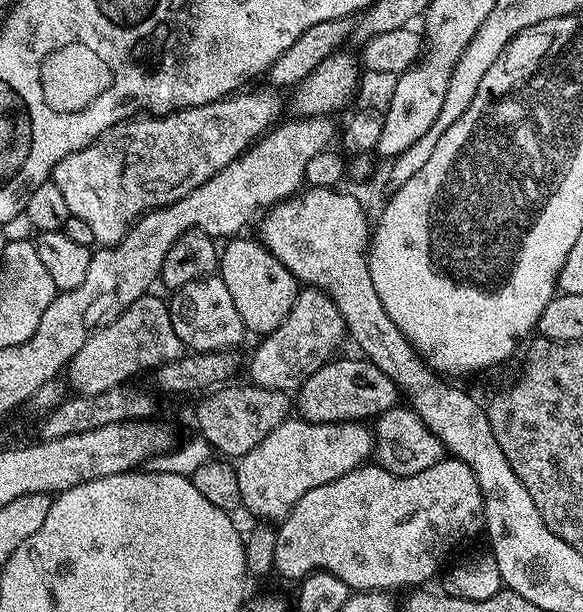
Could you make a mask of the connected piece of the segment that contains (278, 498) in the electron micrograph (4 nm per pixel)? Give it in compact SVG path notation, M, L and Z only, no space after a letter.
M289 417L285 423L278 425L278 429L274 429L266 435L254 447L250 449L250 453L239 456L238 462L235 464L236 472L238 473L238 489L240 490L240 501L243 510L248 510L250 514L257 515L257 520L260 521L282 521L294 509L294 505L306 493L310 493L310 489L314 489L318 485L326 485L330 481L334 481L338 477L342 477L348 471L354 470L356 467L363 467L373 458L374 455L374 431L371 426L365 425L360 421L353 421L351 423L311 423L308 419L303 417Z

